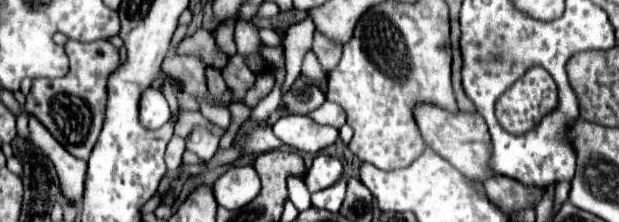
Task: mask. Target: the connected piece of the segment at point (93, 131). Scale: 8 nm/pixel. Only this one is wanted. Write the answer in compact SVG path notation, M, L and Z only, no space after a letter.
M69 41L65 51L69 57L69 73L61 79L33 79L25 111L35 115L71 155L87 161L105 121L107 79L121 65L119 49L109 41Z

